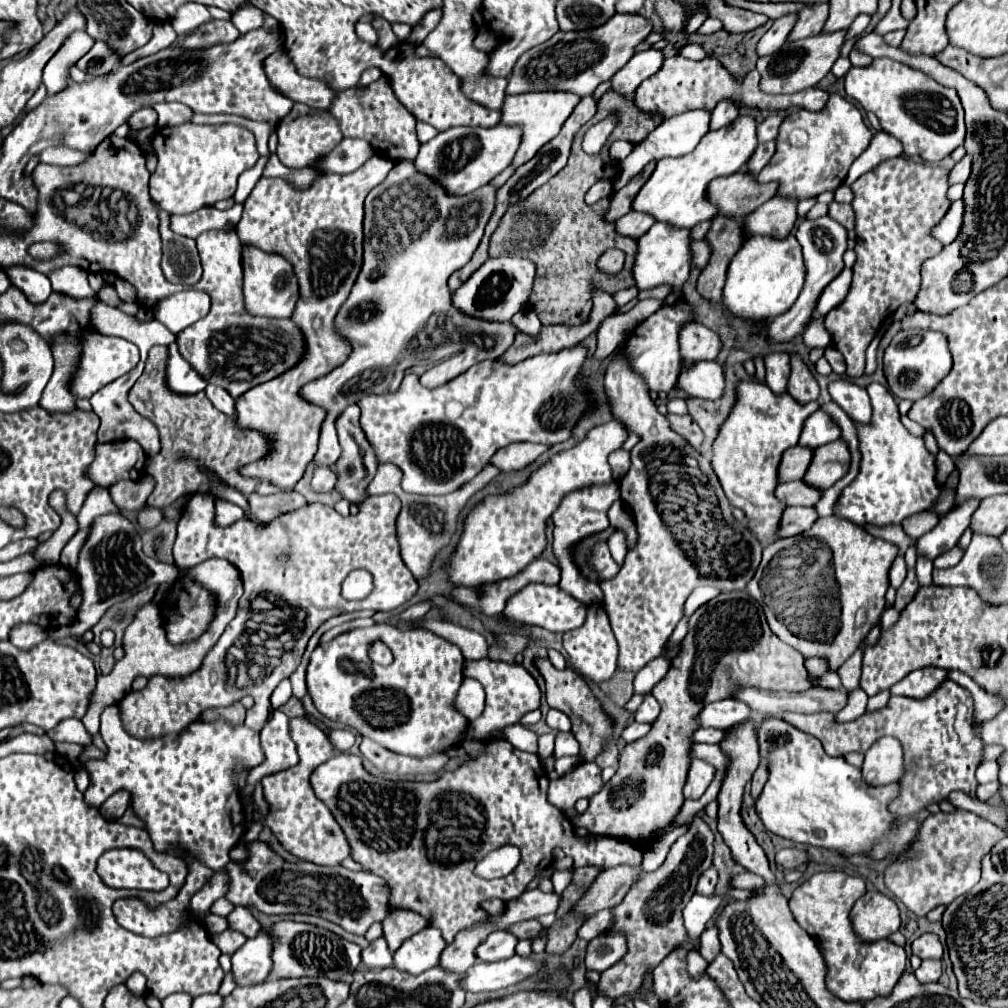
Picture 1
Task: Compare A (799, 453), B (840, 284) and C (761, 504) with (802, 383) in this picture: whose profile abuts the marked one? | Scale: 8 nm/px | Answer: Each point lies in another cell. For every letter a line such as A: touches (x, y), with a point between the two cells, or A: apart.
A: apart
B: apart
C: touches (798, 400)

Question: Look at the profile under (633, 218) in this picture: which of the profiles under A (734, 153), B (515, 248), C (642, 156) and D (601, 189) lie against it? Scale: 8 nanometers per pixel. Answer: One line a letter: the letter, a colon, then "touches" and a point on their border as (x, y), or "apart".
A: touches (644, 213)
B: touches (621, 235)
C: apart
D: apart

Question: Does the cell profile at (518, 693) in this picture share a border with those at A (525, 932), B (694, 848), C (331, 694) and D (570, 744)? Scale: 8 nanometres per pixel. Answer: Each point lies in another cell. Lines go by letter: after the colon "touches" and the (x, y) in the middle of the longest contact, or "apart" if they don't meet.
A: apart
B: apart
C: touches (464, 669)
D: apart

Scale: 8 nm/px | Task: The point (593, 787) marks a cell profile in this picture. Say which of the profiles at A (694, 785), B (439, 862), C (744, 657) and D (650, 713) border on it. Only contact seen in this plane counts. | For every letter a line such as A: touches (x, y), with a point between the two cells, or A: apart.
A: apart
B: touches (549, 799)
C: touches (596, 792)
D: apart

